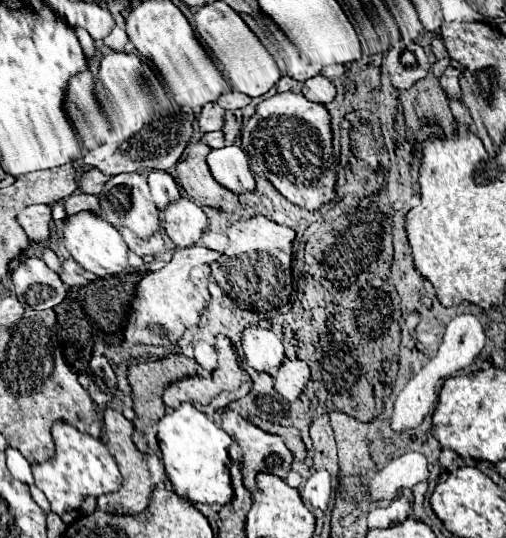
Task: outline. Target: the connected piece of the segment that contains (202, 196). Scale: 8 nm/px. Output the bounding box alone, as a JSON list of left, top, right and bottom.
[176,142,238,212]

